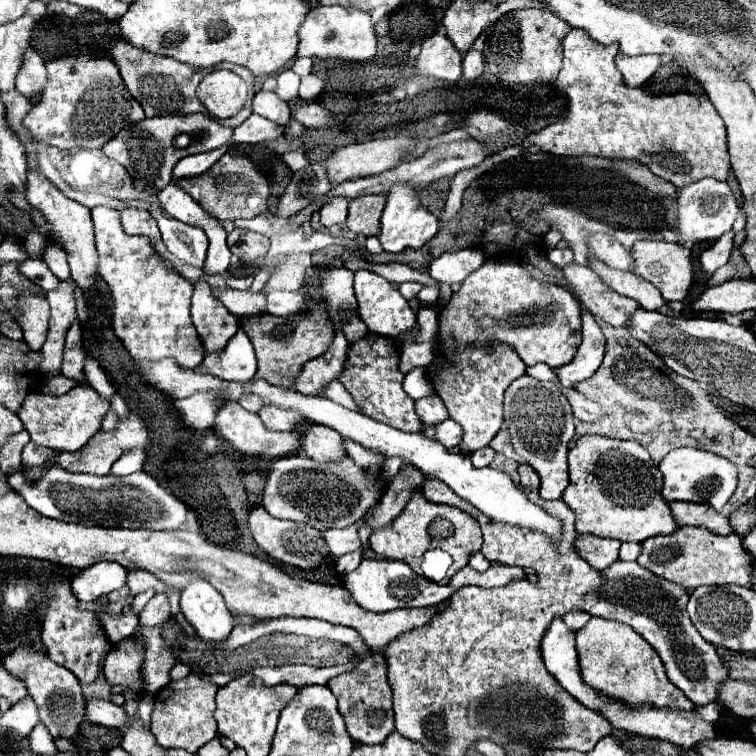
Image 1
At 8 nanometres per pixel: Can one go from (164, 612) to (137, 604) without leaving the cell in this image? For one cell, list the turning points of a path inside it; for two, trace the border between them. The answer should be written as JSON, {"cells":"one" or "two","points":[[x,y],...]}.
{"cells":"two","points":[[139,615],[141,615],[141,612],[143,612],[145,606],[149,603],[149,600],[151,600],[151,598],[156,594],[157,590]]}

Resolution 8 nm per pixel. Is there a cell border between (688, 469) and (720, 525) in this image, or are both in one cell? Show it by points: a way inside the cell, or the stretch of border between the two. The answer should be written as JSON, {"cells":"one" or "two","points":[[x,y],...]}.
{"cells":"two","points":[[669,503],[674,501],[685,501],[699,504],[708,504],[709,506],[712,506],[717,512],[721,512]]}

